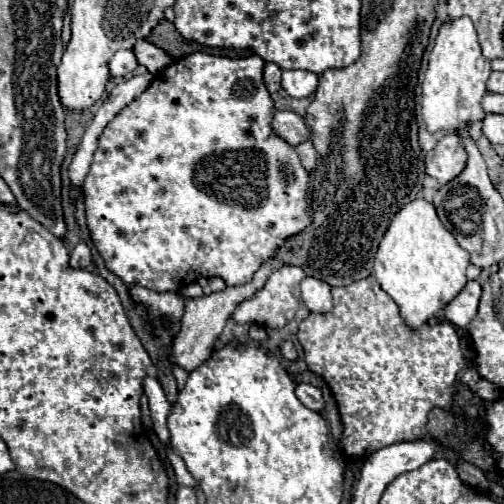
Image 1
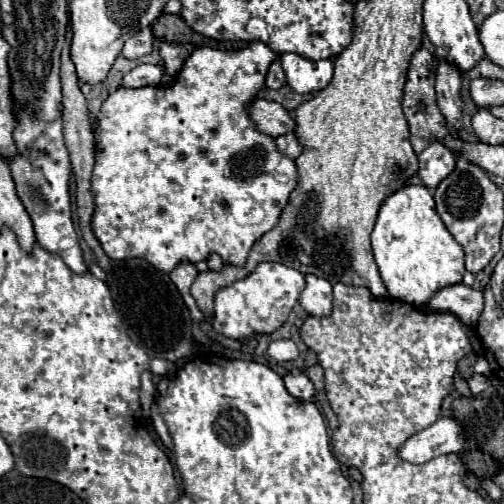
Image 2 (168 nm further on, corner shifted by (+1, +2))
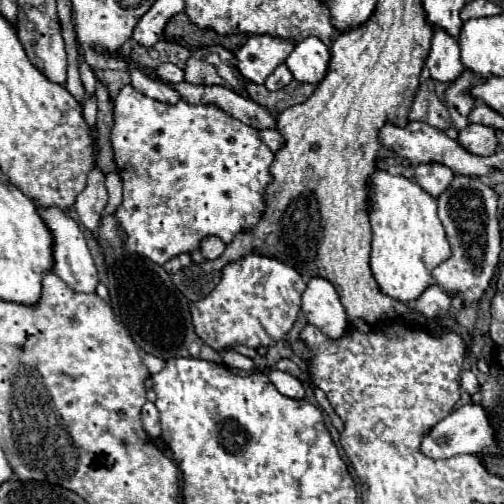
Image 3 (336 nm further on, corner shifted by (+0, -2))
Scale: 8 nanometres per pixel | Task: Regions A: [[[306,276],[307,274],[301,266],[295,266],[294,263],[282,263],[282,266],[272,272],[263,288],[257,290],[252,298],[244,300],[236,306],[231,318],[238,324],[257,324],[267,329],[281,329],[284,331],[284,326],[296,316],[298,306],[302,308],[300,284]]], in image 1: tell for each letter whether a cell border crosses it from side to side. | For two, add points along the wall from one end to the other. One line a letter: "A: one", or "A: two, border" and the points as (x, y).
A: one

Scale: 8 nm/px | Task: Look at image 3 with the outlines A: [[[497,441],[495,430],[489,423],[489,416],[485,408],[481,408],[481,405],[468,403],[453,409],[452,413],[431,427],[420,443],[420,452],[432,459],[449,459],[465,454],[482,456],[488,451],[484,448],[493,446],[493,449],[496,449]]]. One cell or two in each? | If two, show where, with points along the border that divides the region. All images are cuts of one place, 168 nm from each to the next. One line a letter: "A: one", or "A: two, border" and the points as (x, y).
A: one

